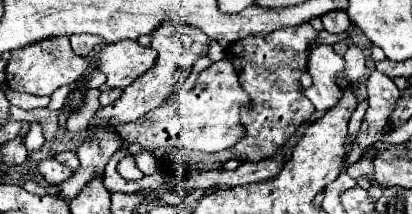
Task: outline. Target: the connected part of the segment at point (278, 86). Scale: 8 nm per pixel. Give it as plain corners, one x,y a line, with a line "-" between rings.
305,23
273,31
265,37
251,35
225,49
225,57
235,65
241,87
251,97
251,109
243,109
241,113
245,137
233,147
237,155
245,157
247,161
271,157
315,111
313,103
303,97
299,83
301,75
307,71
307,55
315,37
317,31

